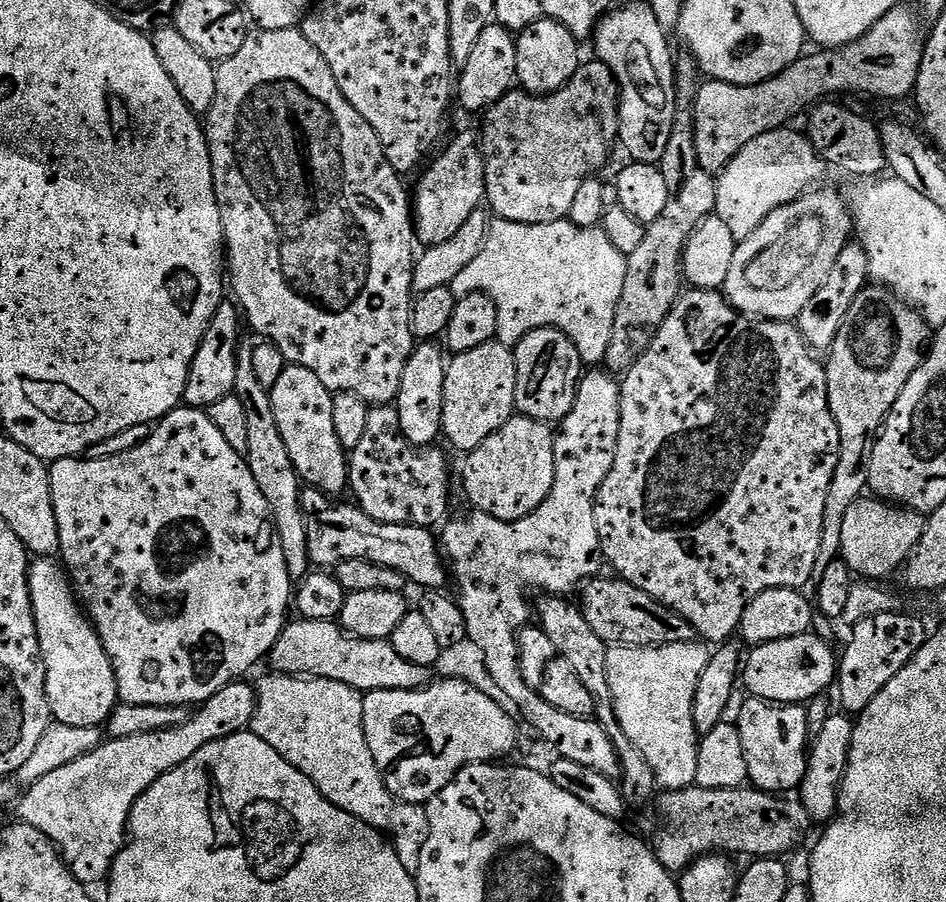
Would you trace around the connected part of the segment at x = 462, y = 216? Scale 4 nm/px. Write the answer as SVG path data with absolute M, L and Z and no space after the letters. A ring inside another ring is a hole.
M460 132L448 144L448 149L432 164L432 169L420 180L414 192L414 228L421 245L447 242L458 234L466 218L481 207L484 194L484 154L482 140L472 132Z

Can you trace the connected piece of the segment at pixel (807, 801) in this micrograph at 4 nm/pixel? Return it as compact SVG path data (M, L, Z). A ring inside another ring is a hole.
M829 714L826 722L815 729L810 740L808 765L804 770L798 787L798 803L806 810L809 821L813 825L824 826L837 815L836 800L840 797L840 783L844 780L844 771L848 765L850 742L852 741L853 717L848 714Z

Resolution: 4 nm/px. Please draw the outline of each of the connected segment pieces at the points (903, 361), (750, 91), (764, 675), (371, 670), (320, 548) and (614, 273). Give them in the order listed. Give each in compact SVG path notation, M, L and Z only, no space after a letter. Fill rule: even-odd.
M865 286L854 298L838 334L827 353L828 405L840 435L840 457L826 494L826 510L822 522L822 542L814 562L814 574L808 588L814 590L822 582L826 566L840 556L842 518L855 500L861 499L868 488L866 461L874 437L884 427L888 412L898 402L902 386L910 382L910 374L918 370L930 340L930 329L924 317L891 288Z
M897 6L853 44L839 50L816 50L813 56L805 55L794 61L772 80L761 84L727 84L709 79L701 83L692 113L702 170L713 174L723 172L742 146L754 142L754 138L762 138L762 134L785 127L803 108L811 109L817 102L835 97L835 92L869 92L886 100L911 97L916 91L925 43L925 29L923 32L916 25L915 14Z
M805 634L794 638L782 638L774 642L757 644L747 653L742 664L742 684L749 688L751 695L758 700L766 700L773 704L807 705L808 701L817 699L823 688L831 689L836 678L837 653L832 653L833 645L815 634Z
M296 618L285 623L282 634L274 642L266 660L267 663L272 663L273 673L342 682L361 694L378 690L422 688L430 680L427 667L403 660L388 640L367 640L351 636L335 619Z
M305 487L300 493L308 535L308 559L313 565L328 570L340 561L366 559L397 571L408 582L421 584L424 590L440 590L444 583L449 583L446 561L438 551L437 537L429 529L413 524L383 524L367 516L355 503L332 504L332 500L329 493L316 488Z
M496 218L488 225L488 237L484 239L484 245L478 254L478 258L474 258L474 260L454 278L450 287L452 291L457 294L484 292L491 298L494 306L498 310L496 340L499 341L499 343L514 346L526 333L534 331L535 328L556 328L560 332L566 333L574 342L574 346L580 355L581 365L600 366L604 363L606 346L610 344L610 334L613 333L614 314L618 310L618 298L622 298L622 286L626 283L627 265L627 255L620 253L618 248L610 242L610 238L607 237L603 227L580 228L572 224L568 218L559 220L558 222L550 222L549 224L519 224L518 222L510 222L509 220Z

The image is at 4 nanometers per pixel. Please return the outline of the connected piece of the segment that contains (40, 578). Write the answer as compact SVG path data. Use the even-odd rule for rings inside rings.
M33 559L28 570L28 589L38 630L40 659L44 662L46 698L52 720L75 728L100 728L118 703L116 675L112 670L112 660L88 619L67 571L55 559Z

